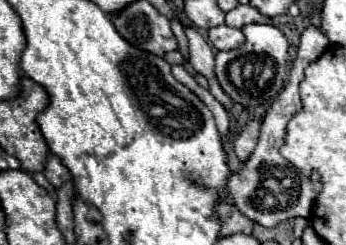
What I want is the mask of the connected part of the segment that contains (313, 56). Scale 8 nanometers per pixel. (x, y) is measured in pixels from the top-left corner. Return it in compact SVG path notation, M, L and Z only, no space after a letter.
M309 26L301 34L301 42L299 42L299 48L297 48L297 58L293 62L287 84L279 92L277 100L271 104L271 108L267 110L267 114L263 118L257 148L241 164L241 170L229 174L227 186L219 196L219 204L235 206L245 218L253 220L255 224L261 224L263 228L275 228L281 222L297 218L297 216L309 218L311 210L313 210L313 204L315 204L315 198L321 192L321 176L315 170L311 172L311 176L305 176L301 170L289 166L289 162L285 162L285 158L279 154L279 150L285 144L289 118L293 118L297 112L303 110L303 102L301 102L301 96L299 96L299 84L303 80L303 70L305 70L307 64L315 62L327 50L327 46L329 46L327 38L315 26Z

